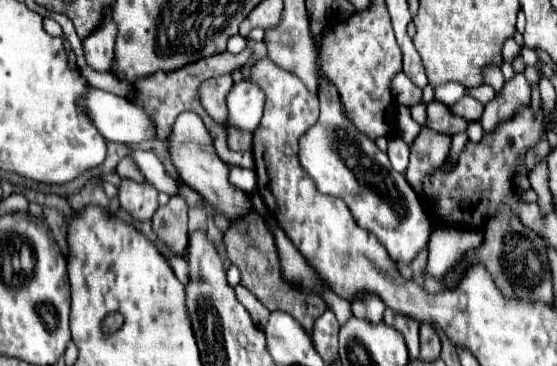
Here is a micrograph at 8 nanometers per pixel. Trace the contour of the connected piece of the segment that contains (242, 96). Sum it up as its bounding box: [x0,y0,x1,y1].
[227,80,265,130]

